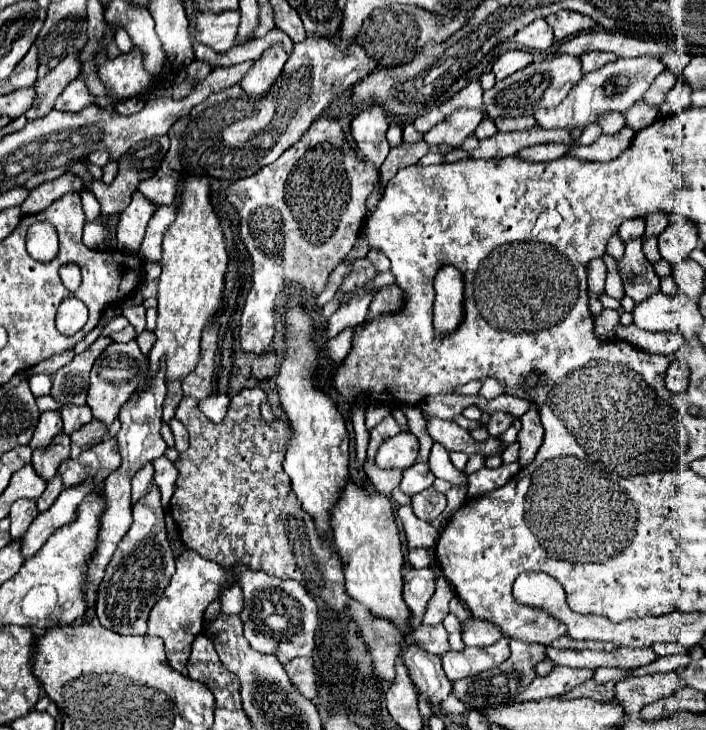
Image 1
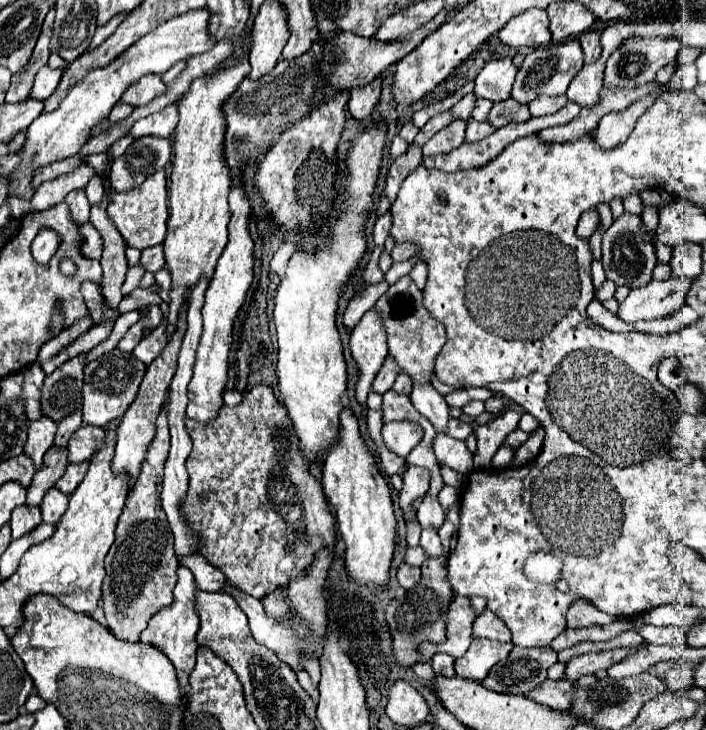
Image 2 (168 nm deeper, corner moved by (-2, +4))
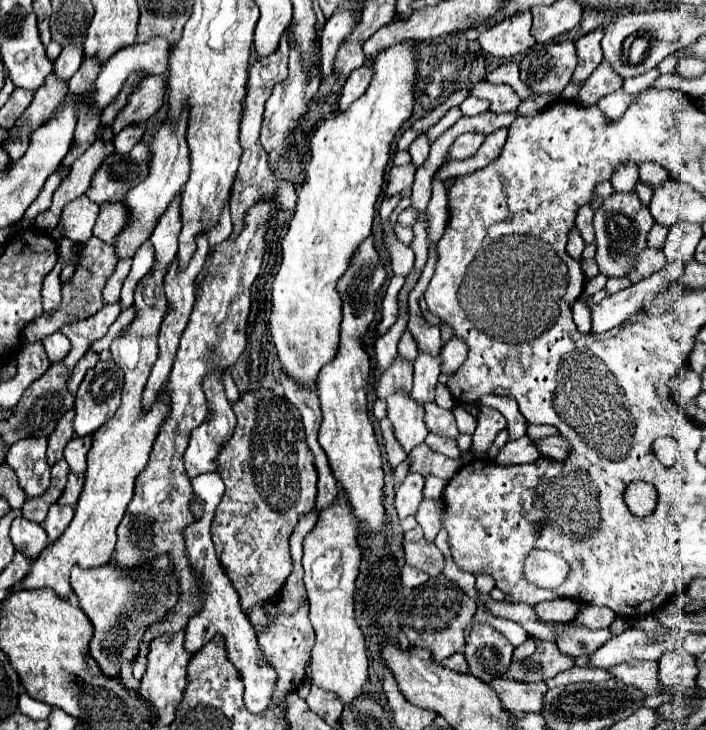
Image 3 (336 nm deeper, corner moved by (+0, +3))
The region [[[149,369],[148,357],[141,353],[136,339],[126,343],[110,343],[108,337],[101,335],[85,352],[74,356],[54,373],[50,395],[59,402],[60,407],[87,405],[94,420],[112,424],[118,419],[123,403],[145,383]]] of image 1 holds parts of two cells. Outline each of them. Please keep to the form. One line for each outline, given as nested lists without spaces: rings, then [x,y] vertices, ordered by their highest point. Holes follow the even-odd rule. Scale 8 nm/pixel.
[[[101,335],[85,352],[74,356],[54,373],[50,395],[59,402],[60,407],[86,405],[91,367],[109,343],[108,337]]]
[[[136,339],[126,343],[109,343],[103,353],[95,359],[90,370],[90,382],[87,389],[86,405],[89,406],[94,420],[103,424],[112,424],[118,419],[123,403],[140,388],[148,378],[149,360],[137,345]]]

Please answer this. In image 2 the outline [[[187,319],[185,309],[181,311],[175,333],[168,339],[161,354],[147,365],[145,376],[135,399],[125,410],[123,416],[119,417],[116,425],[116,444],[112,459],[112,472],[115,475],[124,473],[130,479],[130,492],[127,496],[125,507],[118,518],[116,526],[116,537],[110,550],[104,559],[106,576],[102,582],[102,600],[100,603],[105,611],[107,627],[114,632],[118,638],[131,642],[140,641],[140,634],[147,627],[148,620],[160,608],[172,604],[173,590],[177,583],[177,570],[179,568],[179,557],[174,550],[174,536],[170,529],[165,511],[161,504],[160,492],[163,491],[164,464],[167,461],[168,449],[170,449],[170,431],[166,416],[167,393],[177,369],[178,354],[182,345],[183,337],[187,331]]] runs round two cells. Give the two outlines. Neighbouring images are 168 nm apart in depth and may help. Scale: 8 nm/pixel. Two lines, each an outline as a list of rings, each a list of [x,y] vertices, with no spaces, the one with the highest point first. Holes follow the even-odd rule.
[[[184,309],[179,316],[175,333],[168,339],[168,343],[161,354],[151,364],[147,365],[145,376],[143,381],[141,381],[141,385],[139,385],[135,399],[125,410],[123,416],[118,419],[119,424],[116,425],[116,444],[112,459],[112,472],[115,475],[122,473],[127,475],[128,479],[130,479],[130,487],[138,480],[145,456],[149,451],[151,442],[155,439],[156,420],[158,420],[161,409],[166,405],[168,389],[177,369],[178,354],[187,326],[186,311]]]
[[[165,407],[156,420],[155,439],[141,467],[138,480],[131,487],[125,507],[118,518],[116,537],[104,559],[106,576],[102,582],[102,600],[107,627],[118,638],[140,641],[148,620],[160,608],[172,604],[177,583],[179,557],[174,550],[174,536],[161,504],[164,464],[170,449],[170,431]]]

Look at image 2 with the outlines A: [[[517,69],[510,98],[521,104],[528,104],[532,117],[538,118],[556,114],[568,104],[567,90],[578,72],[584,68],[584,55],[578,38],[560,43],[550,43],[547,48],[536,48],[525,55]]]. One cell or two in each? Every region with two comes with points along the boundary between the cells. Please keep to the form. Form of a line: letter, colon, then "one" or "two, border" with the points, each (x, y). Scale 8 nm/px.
A: two, border (565, 95), (541, 95), (528, 104)

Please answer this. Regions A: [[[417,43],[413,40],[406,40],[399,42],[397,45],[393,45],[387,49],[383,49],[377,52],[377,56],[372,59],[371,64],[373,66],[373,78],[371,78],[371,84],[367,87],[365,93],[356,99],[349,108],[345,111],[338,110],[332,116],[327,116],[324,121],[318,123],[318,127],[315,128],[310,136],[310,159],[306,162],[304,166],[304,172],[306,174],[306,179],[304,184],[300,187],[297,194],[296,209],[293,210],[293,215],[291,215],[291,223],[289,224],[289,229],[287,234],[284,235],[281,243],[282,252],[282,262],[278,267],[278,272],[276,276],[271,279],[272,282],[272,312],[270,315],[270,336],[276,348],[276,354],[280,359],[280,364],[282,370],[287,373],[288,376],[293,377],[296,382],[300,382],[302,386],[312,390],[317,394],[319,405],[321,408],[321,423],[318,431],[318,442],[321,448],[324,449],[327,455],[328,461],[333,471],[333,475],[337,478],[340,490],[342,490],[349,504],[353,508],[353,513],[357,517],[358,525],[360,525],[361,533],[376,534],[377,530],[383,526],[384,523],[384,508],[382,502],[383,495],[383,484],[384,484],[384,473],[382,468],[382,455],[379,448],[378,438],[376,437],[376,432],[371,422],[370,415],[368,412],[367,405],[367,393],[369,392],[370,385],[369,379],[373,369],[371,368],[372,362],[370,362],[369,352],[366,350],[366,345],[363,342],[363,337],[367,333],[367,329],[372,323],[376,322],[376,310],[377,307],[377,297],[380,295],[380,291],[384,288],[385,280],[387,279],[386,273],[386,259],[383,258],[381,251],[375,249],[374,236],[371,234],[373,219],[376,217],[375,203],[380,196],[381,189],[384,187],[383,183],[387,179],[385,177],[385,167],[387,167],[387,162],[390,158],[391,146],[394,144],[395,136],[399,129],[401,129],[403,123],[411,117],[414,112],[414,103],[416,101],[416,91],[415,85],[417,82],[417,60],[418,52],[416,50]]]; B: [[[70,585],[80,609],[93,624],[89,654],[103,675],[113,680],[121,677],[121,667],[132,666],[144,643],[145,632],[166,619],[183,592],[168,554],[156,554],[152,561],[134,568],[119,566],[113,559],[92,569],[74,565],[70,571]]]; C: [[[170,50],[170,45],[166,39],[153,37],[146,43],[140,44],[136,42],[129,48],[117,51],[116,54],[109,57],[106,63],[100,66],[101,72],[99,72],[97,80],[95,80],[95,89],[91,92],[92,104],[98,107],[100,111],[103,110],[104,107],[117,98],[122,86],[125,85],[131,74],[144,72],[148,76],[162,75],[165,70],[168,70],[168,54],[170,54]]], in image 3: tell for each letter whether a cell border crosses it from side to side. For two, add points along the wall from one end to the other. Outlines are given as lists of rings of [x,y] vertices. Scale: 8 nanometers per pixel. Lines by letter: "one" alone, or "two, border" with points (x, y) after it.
A: two, border (371, 234), (356, 248), (336, 283), (341, 306), (336, 352), (320, 367), (313, 390)
B: one
C: one

